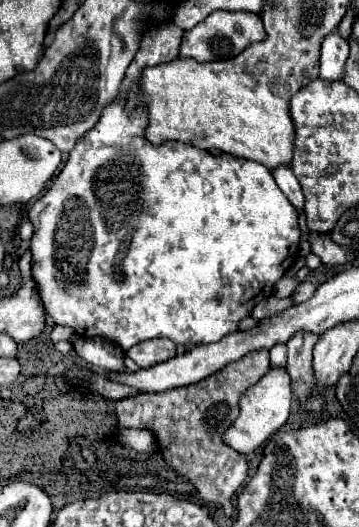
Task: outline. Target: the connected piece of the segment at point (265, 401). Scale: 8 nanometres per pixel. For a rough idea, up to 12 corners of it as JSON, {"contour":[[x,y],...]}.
{"contour":[[285,369],[241,399],[223,441],[251,453],[285,425],[293,403]]}

